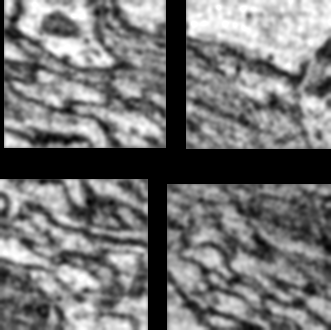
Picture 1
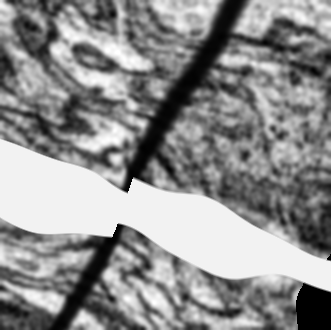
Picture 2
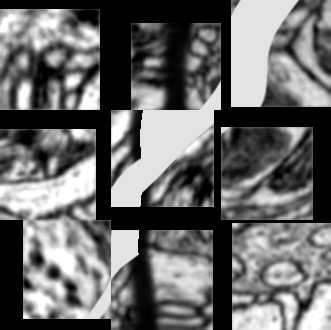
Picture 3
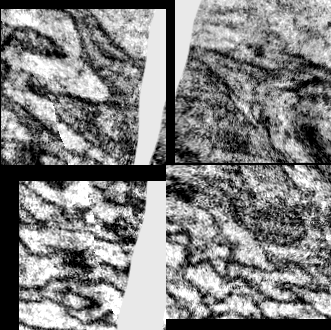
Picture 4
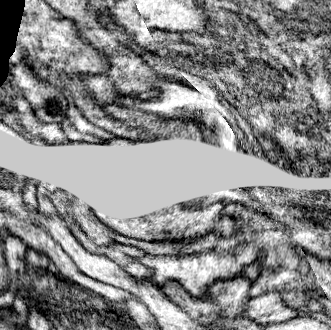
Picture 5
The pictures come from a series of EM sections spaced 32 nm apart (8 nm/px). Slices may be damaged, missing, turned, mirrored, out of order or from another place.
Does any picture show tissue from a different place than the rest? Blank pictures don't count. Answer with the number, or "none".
3

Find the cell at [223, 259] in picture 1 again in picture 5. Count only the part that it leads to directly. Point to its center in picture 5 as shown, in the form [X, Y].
[267, 308]

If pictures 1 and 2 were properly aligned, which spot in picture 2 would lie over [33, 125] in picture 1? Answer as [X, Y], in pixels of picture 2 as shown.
[37, 240]

